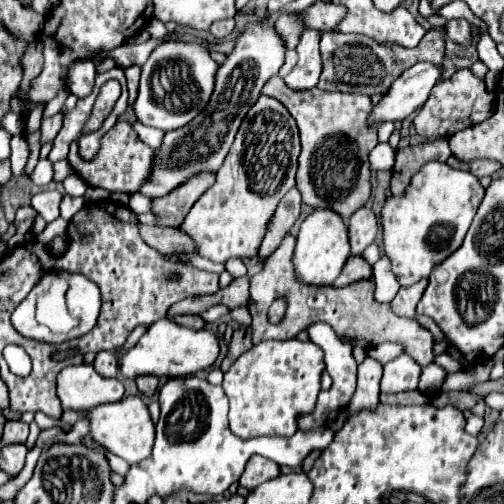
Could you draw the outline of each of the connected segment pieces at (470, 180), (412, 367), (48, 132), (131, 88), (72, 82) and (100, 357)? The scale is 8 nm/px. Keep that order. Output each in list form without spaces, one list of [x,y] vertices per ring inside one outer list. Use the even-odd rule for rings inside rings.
[[[428,162],[410,178],[402,196],[386,198],[382,224],[382,250],[390,258],[392,272],[402,288],[428,278],[432,268],[460,248],[472,216],[484,198],[484,188],[470,172],[450,168],[444,162]]]
[[[402,354],[396,360],[384,364],[384,376],[382,376],[382,392],[404,392],[404,390],[416,390],[418,378],[420,378],[420,366],[408,356]]]
[[[62,112],[52,118],[42,118],[42,128],[40,128],[42,140],[40,142],[52,142],[56,134],[60,132],[60,128],[62,128]]]
[[[130,66],[124,72],[126,72],[126,80],[128,80],[128,92],[130,92],[130,98],[128,100],[132,104],[132,100],[136,98],[136,84],[140,80],[140,66]]]
[[[78,60],[78,64],[72,64],[66,78],[66,88],[74,96],[88,96],[92,92],[92,84],[96,78],[96,66],[88,60]]]
[[[112,350],[98,352],[96,360],[94,360],[94,368],[104,378],[116,378],[118,376],[118,360],[116,360],[114,352]]]

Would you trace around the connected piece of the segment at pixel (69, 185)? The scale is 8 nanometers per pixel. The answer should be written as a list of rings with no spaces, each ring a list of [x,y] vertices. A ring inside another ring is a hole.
[[[76,173],[70,175],[62,182],[65,192],[72,197],[83,196],[88,188],[88,184]]]

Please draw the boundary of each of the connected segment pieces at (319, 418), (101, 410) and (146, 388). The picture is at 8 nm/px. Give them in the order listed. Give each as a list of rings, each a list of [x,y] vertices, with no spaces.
[[[324,322],[310,324],[310,326],[306,328],[306,332],[308,332],[308,340],[314,342],[314,344],[318,344],[318,346],[324,350],[326,370],[328,370],[328,374],[330,374],[330,378],[332,378],[332,388],[330,388],[328,392],[320,392],[314,412],[300,418],[300,430],[308,430],[308,428],[312,428],[312,424],[324,424],[324,426],[326,426],[326,418],[328,418],[328,414],[330,414],[332,410],[342,410],[342,408],[348,406],[356,389],[358,367],[354,356],[352,356],[352,346],[346,344],[346,342],[342,342],[342,340],[332,332],[332,328],[328,328],[328,324],[324,324]]]
[[[128,396],[114,404],[100,404],[88,412],[84,412],[90,426],[90,436],[108,452],[124,458],[128,464],[136,464],[150,456],[154,444],[154,424],[150,420],[150,412],[142,398]]]
[[[138,376],[136,378],[136,386],[138,386],[138,390],[142,394],[152,396],[156,392],[156,388],[158,388],[158,378],[156,376]]]

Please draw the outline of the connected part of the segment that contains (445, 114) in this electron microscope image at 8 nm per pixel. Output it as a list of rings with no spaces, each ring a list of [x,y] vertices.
[[[464,68],[458,70],[454,76],[450,76],[448,80],[440,80],[432,88],[430,98],[414,118],[414,128],[424,138],[440,138],[440,136],[448,138],[458,130],[464,130],[470,124],[474,124],[472,120],[476,118],[476,114],[480,114],[480,122],[488,120],[492,116],[492,106],[494,106],[494,94],[486,90],[482,80],[478,80],[470,70]]]

